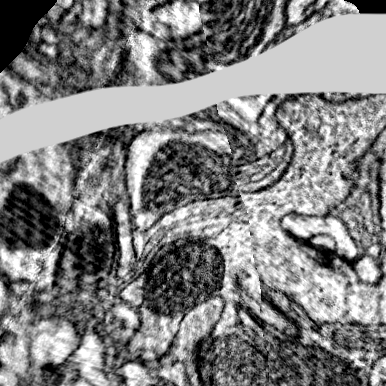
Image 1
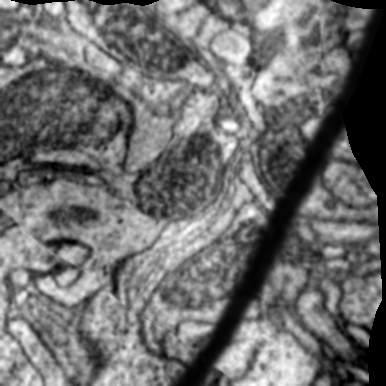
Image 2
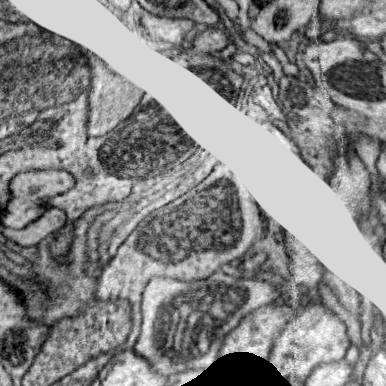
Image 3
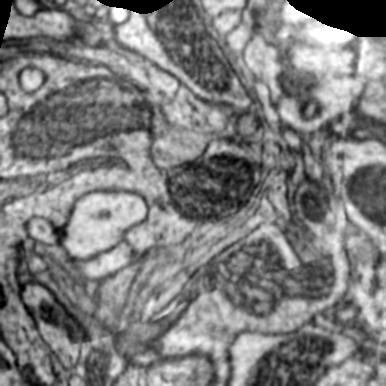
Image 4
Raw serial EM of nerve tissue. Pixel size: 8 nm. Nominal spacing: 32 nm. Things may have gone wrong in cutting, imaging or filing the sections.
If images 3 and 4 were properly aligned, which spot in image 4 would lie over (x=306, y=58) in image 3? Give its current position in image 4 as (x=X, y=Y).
(x=331, y=154)

